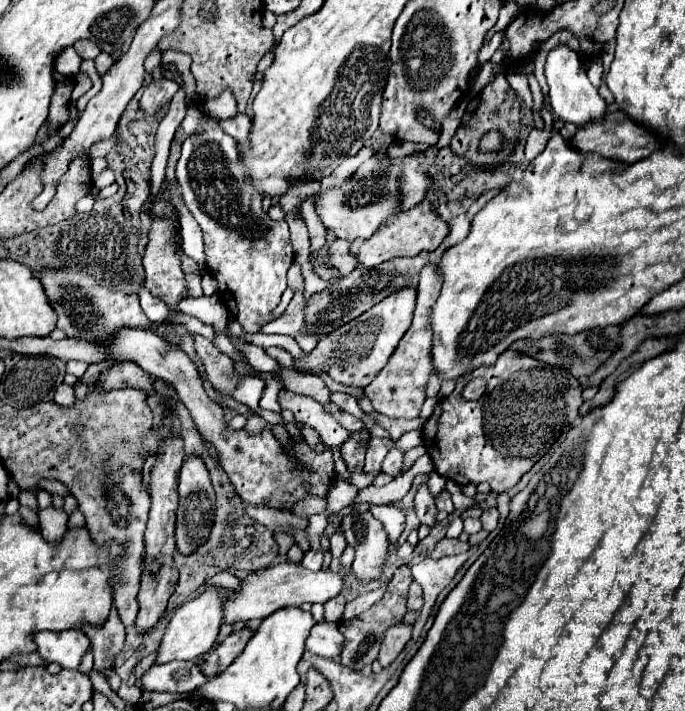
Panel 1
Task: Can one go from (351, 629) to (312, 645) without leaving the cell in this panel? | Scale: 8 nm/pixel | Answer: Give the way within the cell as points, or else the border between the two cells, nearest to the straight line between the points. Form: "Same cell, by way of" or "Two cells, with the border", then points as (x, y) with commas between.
Two cells, with the border (338, 623), (339, 630), (341, 631), (341, 634), (343, 634), (344, 636), (344, 646), (340, 655), (340, 659)

